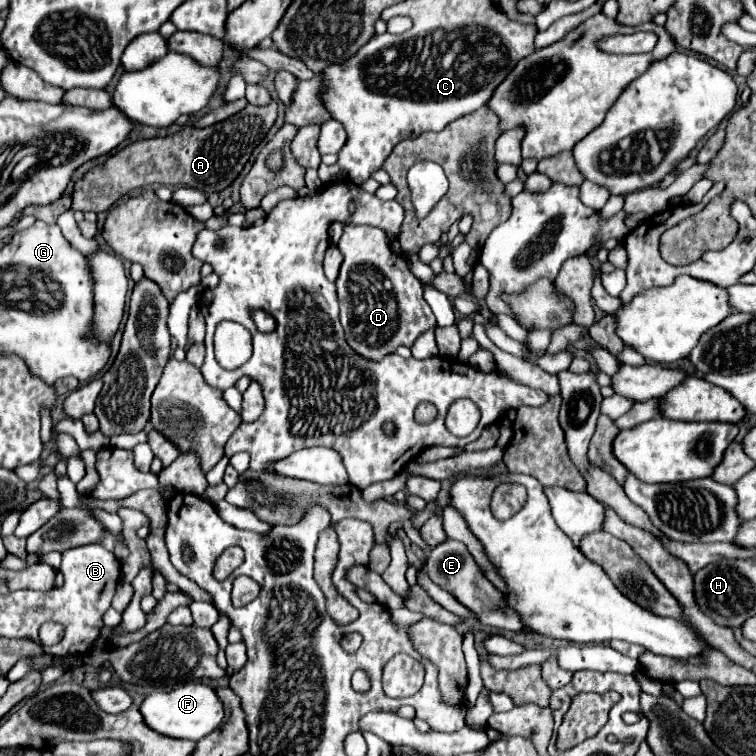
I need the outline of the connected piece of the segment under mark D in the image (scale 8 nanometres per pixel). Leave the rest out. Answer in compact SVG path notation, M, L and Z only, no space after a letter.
M344 224L342 238L336 246L344 256L336 280L336 290L340 300L340 322L346 334L346 342L348 346L352 346L356 354L364 356L366 360L382 360L384 356L392 354L398 346L410 348L418 336L422 336L426 330L436 326L434 314L422 296L424 284L412 276L412 272L406 266L406 258L390 250L390 240L386 238L384 230L374 226Z

